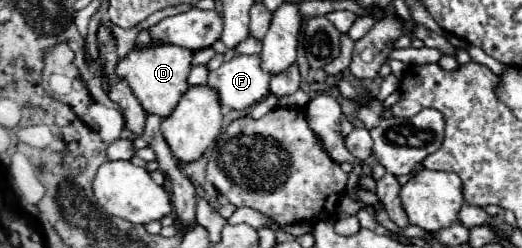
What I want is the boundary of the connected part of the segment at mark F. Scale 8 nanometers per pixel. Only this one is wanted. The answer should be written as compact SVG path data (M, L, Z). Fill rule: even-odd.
M257 54L235 56L209 72L209 86L219 90L219 102L243 110L269 94L271 74L261 70Z

